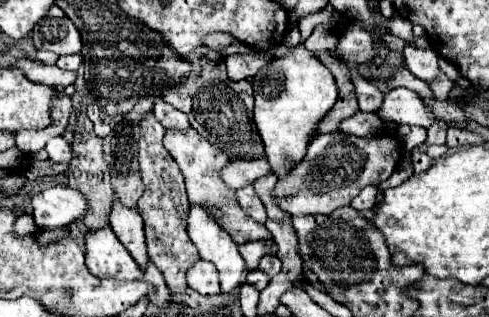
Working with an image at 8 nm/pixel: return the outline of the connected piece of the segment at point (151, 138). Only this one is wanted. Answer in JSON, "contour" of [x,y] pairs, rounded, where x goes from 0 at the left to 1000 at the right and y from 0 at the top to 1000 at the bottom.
{"contour":[[[311,353],[290,366],[286,379],[286,442],[282,442],[282,505],[286,505],[286,555],[294,574],[294,612],[282,631],[282,669],[294,688],[294,732],[303,770],[303,808],[319,833],[319,845],[335,864],[339,896],[352,927],[376,921],[380,896],[380,852],[409,820],[405,789],[397,782],[393,757],[380,738],[380,681],[389,637],[380,625],[376,562],[356,517],[356,498],[331,454],[335,397],[315,372]]]}

